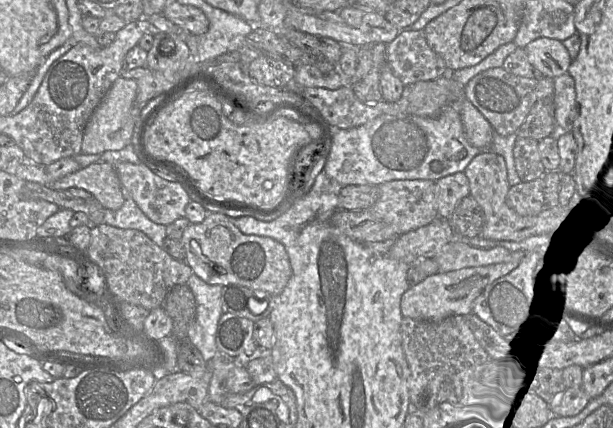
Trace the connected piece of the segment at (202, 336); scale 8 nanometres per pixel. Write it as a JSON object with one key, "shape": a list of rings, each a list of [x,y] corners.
{"shape":[[[193,273],[186,284],[196,300],[196,316],[188,331],[189,341],[207,362],[218,356],[215,335],[221,315],[221,285],[210,285]]]}

